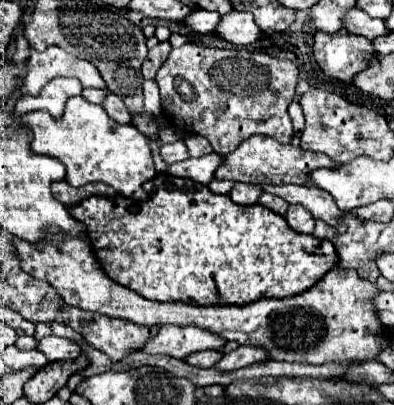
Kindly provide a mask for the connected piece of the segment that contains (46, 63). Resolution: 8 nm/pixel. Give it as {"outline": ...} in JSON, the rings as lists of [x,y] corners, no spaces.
{"outline":[[[47,47],[41,53],[31,49],[23,91],[29,95],[39,95],[39,91],[55,77],[77,77],[83,87],[105,89],[105,81],[93,63],[77,59],[59,47]]]}

